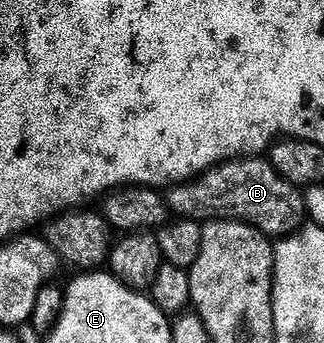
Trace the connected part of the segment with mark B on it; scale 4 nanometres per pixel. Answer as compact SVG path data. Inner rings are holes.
M240 157L220 163L194 179L176 182L165 198L176 216L200 221L238 219L258 227L268 237L293 235L308 218L304 192L280 177L274 165L263 157Z

